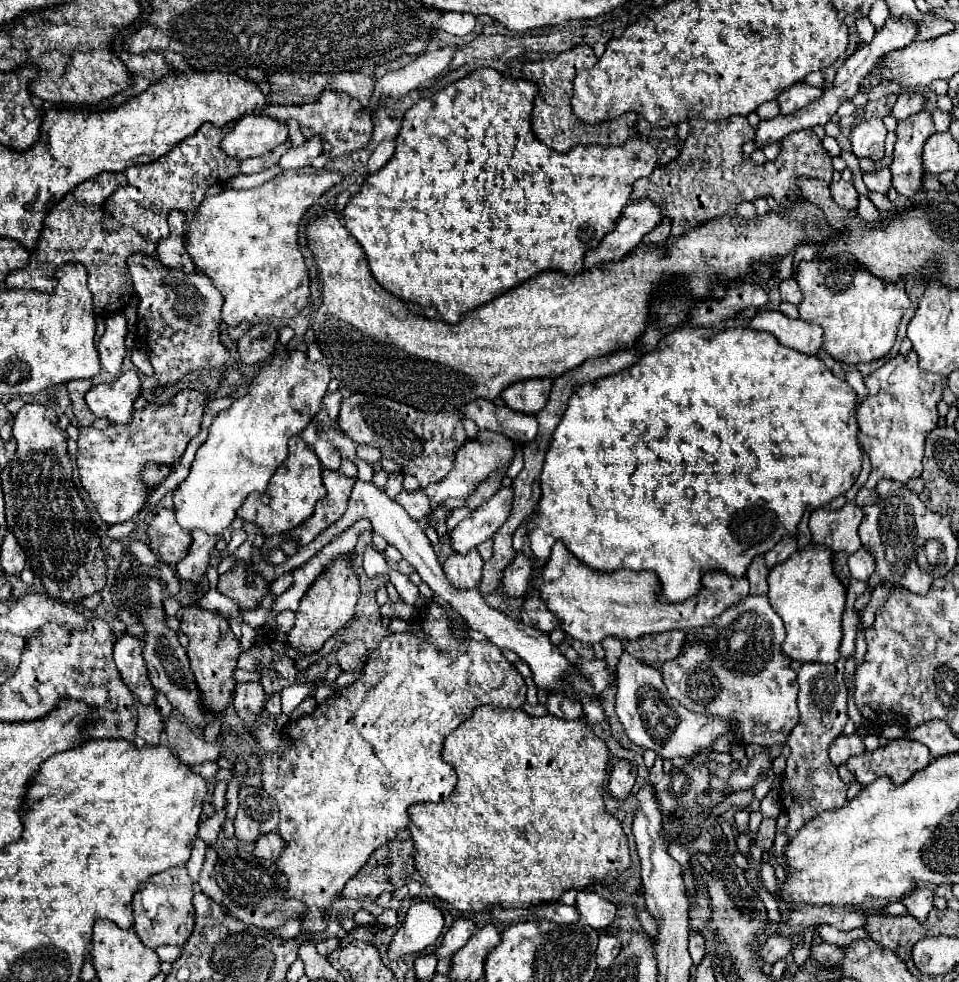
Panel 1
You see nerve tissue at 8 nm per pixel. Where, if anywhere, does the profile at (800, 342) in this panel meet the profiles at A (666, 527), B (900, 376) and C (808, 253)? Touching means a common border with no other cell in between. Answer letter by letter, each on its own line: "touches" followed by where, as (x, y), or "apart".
A: touches (780, 342)
B: apart
C: apart

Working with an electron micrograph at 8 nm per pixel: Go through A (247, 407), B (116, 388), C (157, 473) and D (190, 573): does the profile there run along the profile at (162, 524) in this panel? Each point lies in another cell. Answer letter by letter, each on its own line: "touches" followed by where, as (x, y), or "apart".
A: touches (178, 523)
B: apart
C: apart
D: touches (188, 549)

